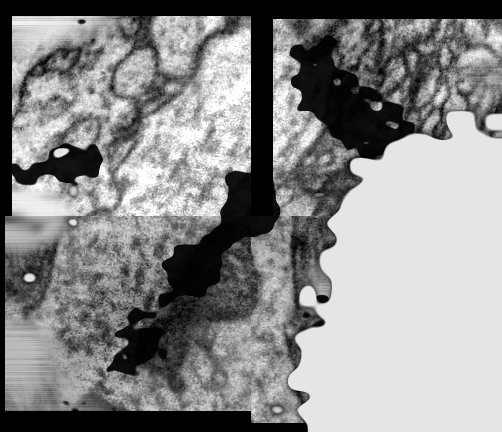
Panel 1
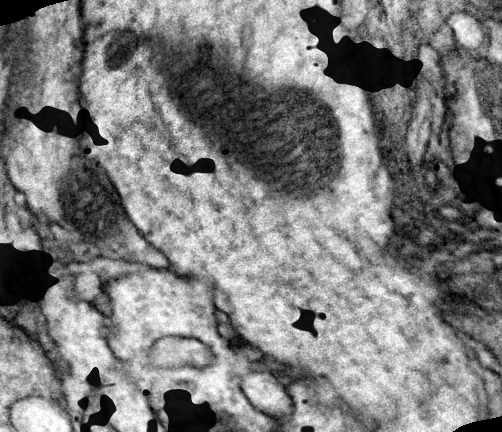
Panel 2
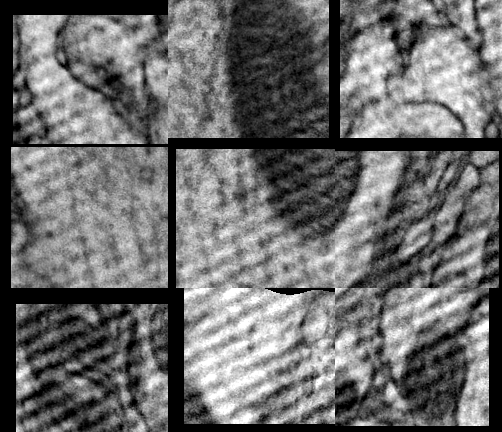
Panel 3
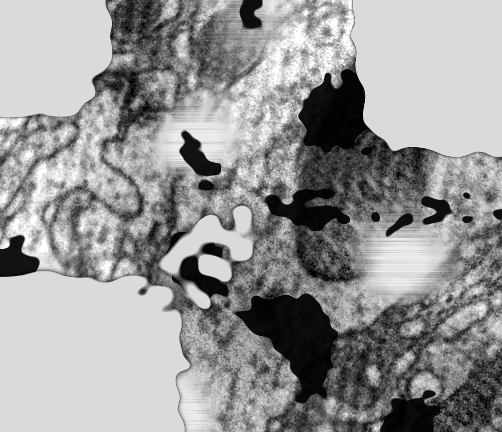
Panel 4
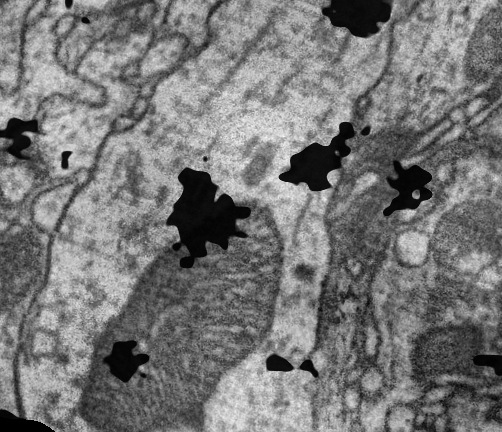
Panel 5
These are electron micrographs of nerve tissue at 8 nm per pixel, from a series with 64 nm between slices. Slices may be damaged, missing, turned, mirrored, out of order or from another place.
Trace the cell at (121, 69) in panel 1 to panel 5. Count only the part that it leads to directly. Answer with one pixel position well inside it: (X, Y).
(161, 58)

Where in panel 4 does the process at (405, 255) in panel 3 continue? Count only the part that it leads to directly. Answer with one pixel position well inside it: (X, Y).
(411, 328)

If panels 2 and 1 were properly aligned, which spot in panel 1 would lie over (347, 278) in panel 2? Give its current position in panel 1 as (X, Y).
(246, 160)

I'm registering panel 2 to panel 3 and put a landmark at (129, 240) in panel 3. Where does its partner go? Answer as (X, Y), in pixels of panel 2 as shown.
(391, 335)

